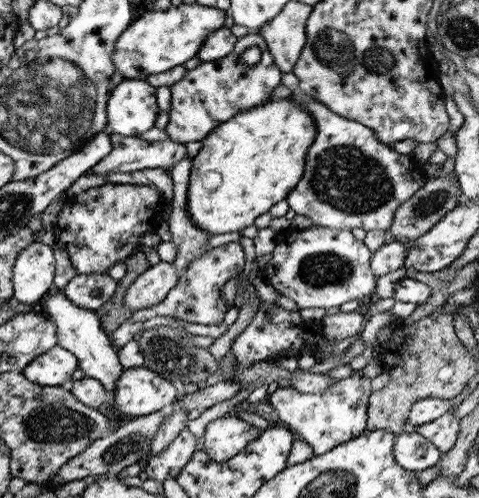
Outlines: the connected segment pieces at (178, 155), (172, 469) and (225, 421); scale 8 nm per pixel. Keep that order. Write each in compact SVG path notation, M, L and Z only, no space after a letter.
M109 133L111 152L88 173L107 175L111 172L134 172L140 169L163 169L171 171L175 163L186 158L186 150L181 143L169 139L157 142L144 141L136 137L125 137Z
M187 427L181 429L163 452L150 456L143 471L144 478L158 481L164 478L175 478L177 472L185 466L193 454L195 440L196 437Z
M233 414L225 418L217 416L204 428L202 449L210 459L220 463L235 456L246 444L255 440L261 431L259 427L245 424L244 420Z

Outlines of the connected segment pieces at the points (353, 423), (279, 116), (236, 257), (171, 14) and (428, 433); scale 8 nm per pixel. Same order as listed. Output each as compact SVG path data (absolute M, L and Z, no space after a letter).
M354 373L352 376L343 379L337 379L330 387L327 387L321 394L300 394L293 387L277 387L270 398L268 404L273 407L279 420L284 423L288 430L297 432L299 438L311 446L313 456L325 454L330 448L351 440L366 429L366 408L369 396L372 394L369 387L370 378Z
M271 98L265 103L243 112L238 112L230 120L219 124L209 135L201 139L201 148L191 162L189 184L187 184L186 213L190 221L208 234L241 232L254 224L254 218L268 212L273 204L285 200L301 180L305 166L305 156L315 138L315 125L300 104L292 98Z
M226 242L224 245L216 246L205 256L189 262L187 270L176 280L173 288L167 291L165 298L159 304L136 311L134 316L139 321L155 316L174 316L185 322L195 322L203 326L220 323L223 320L223 314L229 308L221 297L221 286L243 270L244 262L244 253L238 242Z
M197 3L170 6L166 10L148 8L129 23L115 40L112 61L123 79L143 79L147 75L165 72L195 57L203 41L214 30L224 26L227 12Z
M456 408L445 411L435 420L414 428L416 433L422 434L433 446L441 452L446 453L456 441L458 435L458 418L455 416Z

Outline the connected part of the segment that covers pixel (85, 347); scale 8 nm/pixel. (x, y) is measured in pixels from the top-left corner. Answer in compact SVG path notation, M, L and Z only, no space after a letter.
M58 288L47 296L43 314L54 322L57 337L56 345L73 353L78 362L79 370L83 372L85 377L98 380L108 393L107 401L111 402L116 380L123 368L119 364L117 350L110 345L110 339L103 332L95 311L75 306L68 298L63 296L62 288Z

